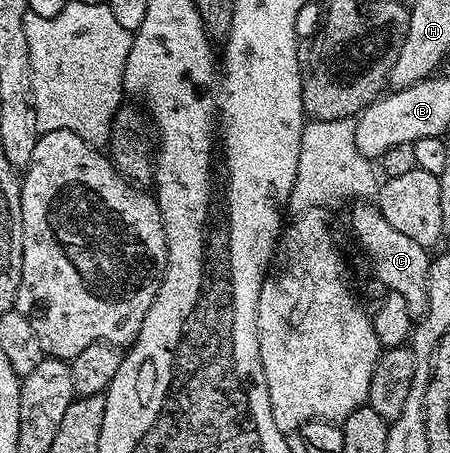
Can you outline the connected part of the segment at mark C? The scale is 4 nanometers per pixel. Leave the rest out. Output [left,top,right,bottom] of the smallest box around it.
[351,203,433,318]

